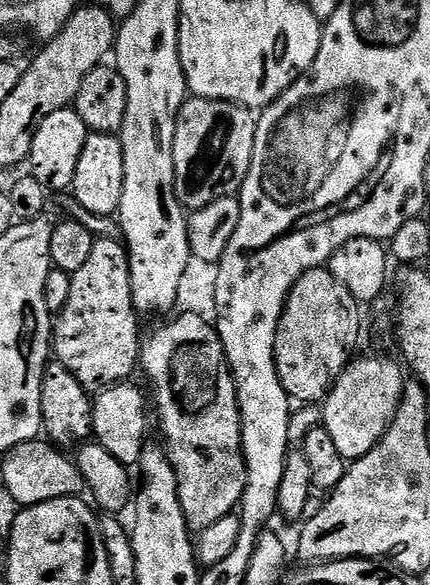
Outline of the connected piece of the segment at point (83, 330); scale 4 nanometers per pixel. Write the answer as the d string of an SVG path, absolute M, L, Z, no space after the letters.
M95 239L92 255L71 275L72 294L68 306L57 313L52 324L52 352L82 383L86 391L97 394L103 388L129 381L140 364L140 317L132 302L130 260L121 239Z

